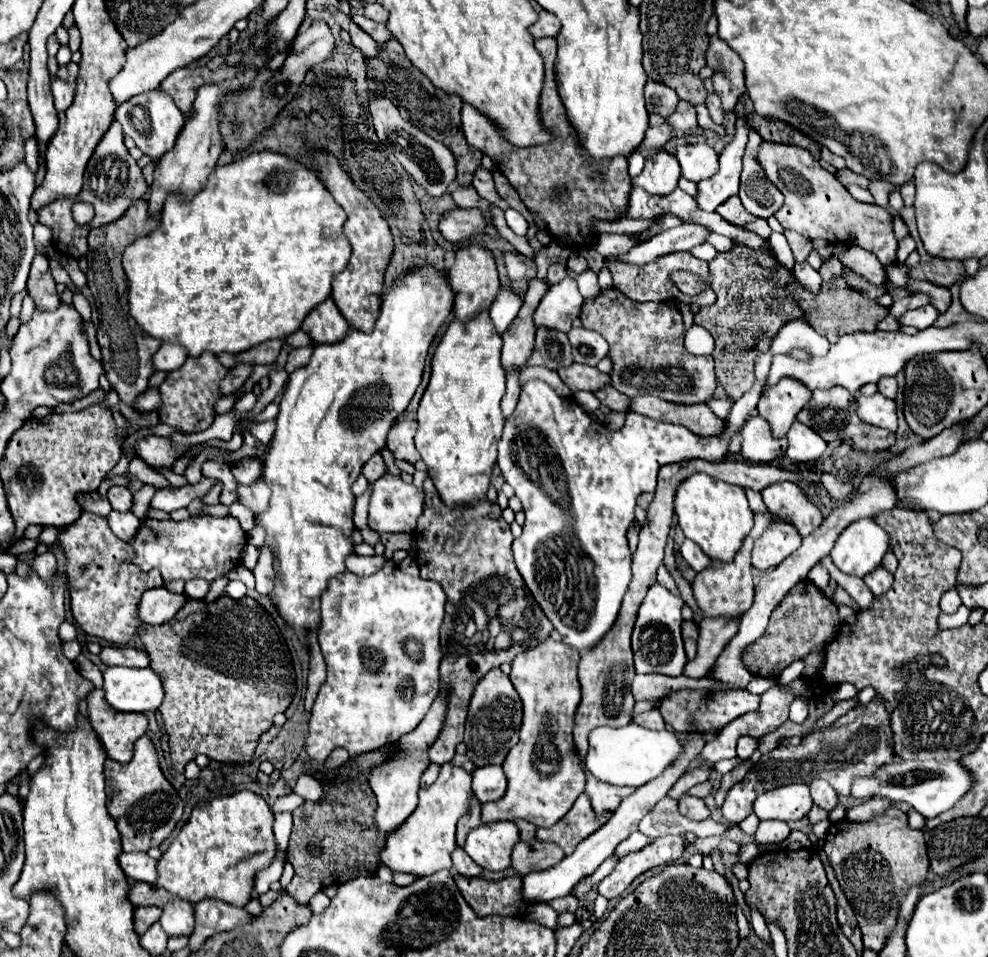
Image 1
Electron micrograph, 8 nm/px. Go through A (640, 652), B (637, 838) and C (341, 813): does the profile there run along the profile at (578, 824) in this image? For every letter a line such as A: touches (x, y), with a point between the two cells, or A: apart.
A: apart
B: apart
C: apart

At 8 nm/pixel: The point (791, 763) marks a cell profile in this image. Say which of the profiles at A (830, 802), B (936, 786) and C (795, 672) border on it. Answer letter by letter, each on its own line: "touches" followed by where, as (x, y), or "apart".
A: touches (829, 784)
B: touches (867, 776)
C: apart

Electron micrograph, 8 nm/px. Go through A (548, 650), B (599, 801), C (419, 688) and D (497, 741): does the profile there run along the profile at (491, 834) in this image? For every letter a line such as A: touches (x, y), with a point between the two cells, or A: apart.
A: touches (498, 820)
B: apart
C: apart
D: apart

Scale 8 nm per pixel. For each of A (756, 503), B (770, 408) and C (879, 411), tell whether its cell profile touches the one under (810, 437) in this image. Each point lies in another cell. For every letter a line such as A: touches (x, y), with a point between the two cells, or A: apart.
A: apart
B: touches (790, 428)
C: apart

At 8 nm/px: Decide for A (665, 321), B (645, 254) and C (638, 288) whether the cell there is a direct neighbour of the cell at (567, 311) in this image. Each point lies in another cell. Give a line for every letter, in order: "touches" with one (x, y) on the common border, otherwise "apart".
A: touches (581, 308)
B: apart
C: apart

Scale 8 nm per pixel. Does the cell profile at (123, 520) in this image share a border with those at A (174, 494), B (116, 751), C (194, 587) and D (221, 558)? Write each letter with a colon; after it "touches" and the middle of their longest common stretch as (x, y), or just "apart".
A: apart
B: apart
C: apart
D: touches (135, 533)

